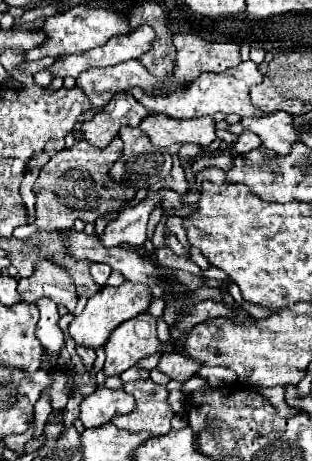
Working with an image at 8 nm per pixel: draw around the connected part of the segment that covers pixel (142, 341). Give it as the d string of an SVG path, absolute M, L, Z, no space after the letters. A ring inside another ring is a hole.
M141 313L111 333L105 345L105 375L121 375L147 355L173 351L171 343L161 343L157 339L155 323L157 319L151 313Z

